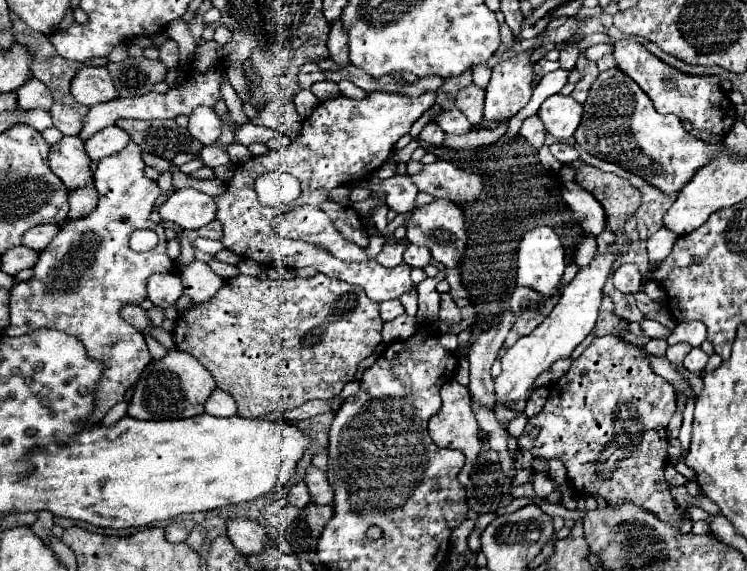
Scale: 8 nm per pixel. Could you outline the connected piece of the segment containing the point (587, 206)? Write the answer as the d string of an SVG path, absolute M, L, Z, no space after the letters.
M563 182L561 198L567 202L567 206L577 216L577 222L587 234L599 234L605 228L605 212L603 206L581 186L575 182Z

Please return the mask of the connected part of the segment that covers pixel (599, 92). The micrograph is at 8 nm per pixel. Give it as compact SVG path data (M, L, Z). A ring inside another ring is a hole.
M611 68L597 76L583 106L585 114L575 132L579 148L589 154L595 154L597 158L613 162L627 172L641 176L667 196L683 190L683 186L695 176L699 168L709 164L717 152L725 150L723 142L705 144L703 140L687 132L675 114L671 116L659 114L653 108L649 96L619 68ZM629 100L635 100L631 124L629 124Z

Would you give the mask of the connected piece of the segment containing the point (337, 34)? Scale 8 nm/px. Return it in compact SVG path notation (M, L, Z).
M341 16L331 24L329 52L331 52L331 58L333 58L337 64L345 64L345 60L349 60L347 34L345 34L345 26L343 26L343 22L341 22Z

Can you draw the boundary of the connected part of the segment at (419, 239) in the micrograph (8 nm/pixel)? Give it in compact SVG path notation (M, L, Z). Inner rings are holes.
M433 200L431 204L425 206L417 206L407 224L407 240L411 240L417 246L427 246L431 250L431 256L441 262L445 268L455 268L459 258L465 252L465 244L467 244L467 232L465 232L465 220L463 220L463 212L461 208L451 202L451 200Z

